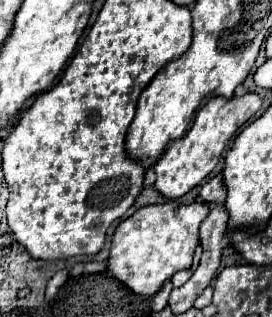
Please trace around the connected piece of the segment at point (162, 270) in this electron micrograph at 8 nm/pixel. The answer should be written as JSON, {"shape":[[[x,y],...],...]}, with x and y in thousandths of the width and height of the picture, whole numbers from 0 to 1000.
{"shape":[[[651,631],[511,656],[489,681],[452,694],[415,738],[408,801],[393,820],[401,858],[496,927],[540,940],[563,934],[651,852],[702,839],[710,795],[732,770],[732,707],[761,688],[768,662],[776,650],[761,637],[673,644]]]}

